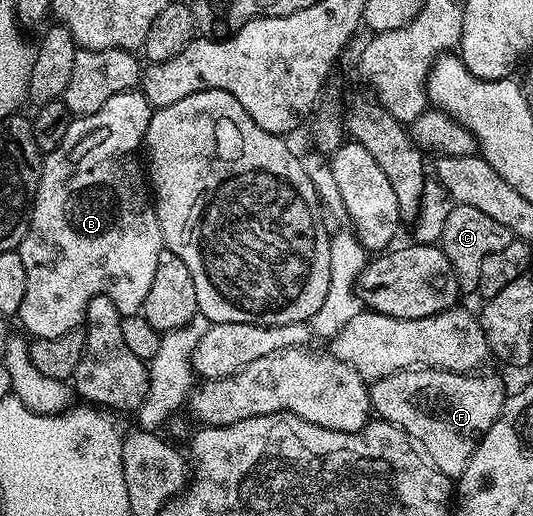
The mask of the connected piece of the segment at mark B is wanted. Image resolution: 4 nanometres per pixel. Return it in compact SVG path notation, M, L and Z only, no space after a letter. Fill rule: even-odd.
M125 90L123 94L112 96L112 100L108 100L108 104L104 104L104 108L91 114L75 117L71 121L62 143L50 154L45 155L42 175L38 181L38 190L34 193L34 204L30 211L30 226L26 229L26 235L20 247L26 287L24 288L24 300L20 304L16 318L17 321L22 321L27 335L34 338L47 338L48 336L60 336L69 330L79 329L83 325L88 304L97 294L108 295L116 304L118 311L124 316L141 311L144 300L148 296L148 288L152 288L152 276L156 276L156 260L160 260L160 252L164 249L158 213L154 211L152 194L148 189L148 178L144 173L143 163L140 161L140 151L146 140L146 129L150 123L151 113L152 107L145 94L134 90Z

